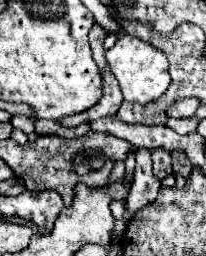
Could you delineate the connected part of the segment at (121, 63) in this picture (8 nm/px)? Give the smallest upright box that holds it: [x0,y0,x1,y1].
[106,34,170,104]

